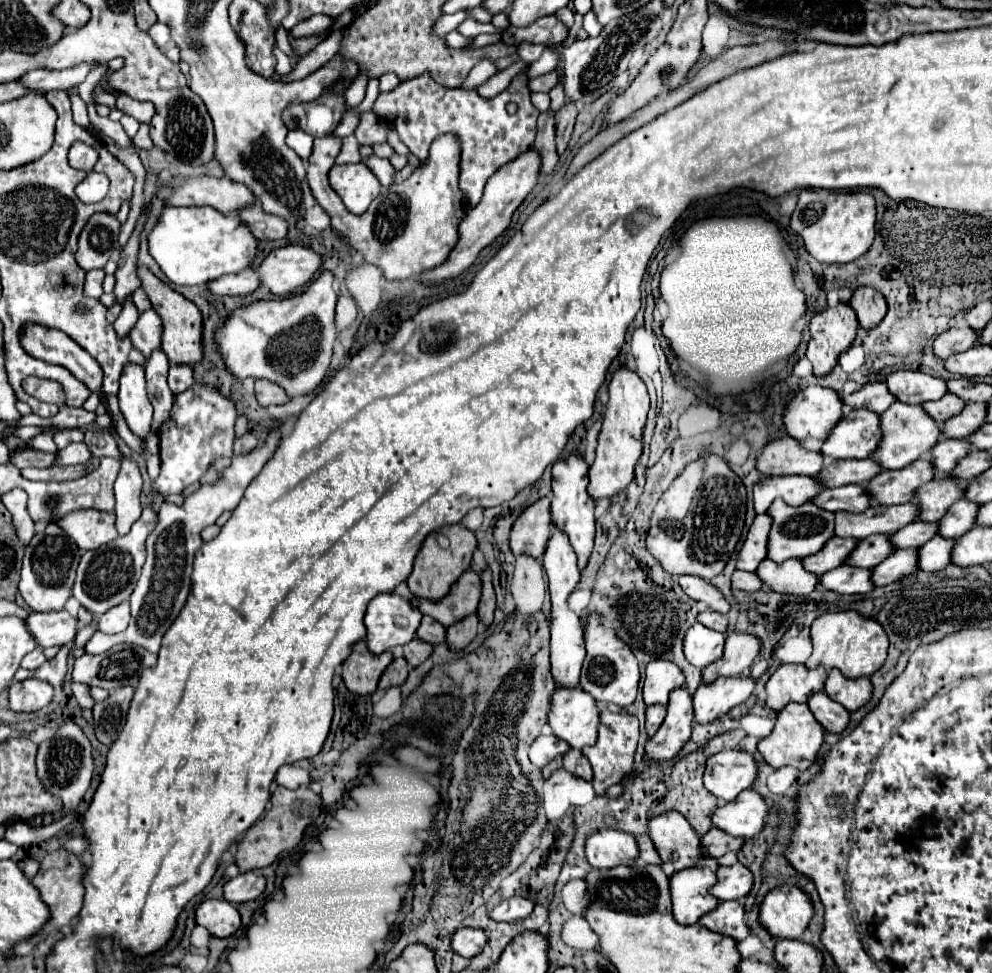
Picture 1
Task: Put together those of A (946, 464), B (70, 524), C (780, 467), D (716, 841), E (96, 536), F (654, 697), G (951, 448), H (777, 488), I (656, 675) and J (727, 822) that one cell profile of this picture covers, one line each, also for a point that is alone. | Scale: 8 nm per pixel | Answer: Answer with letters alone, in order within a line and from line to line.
A G
B E
C
D
F I
H
J

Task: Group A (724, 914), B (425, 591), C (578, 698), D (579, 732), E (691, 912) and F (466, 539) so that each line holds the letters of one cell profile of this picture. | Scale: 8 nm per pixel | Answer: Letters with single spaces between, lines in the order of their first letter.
A
B F
C D
E

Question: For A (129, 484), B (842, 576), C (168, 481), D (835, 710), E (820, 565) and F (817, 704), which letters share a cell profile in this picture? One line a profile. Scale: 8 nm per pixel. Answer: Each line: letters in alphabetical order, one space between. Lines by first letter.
A
B
C
D F
E

